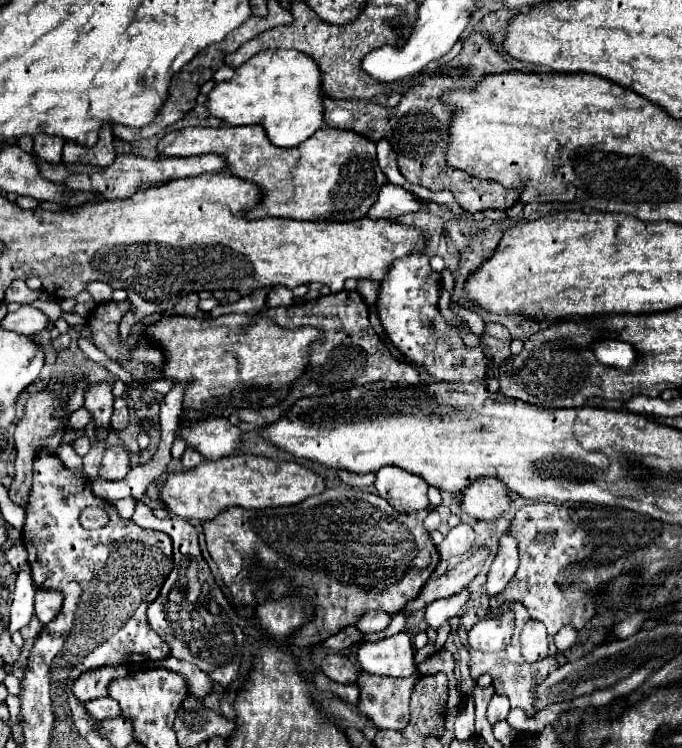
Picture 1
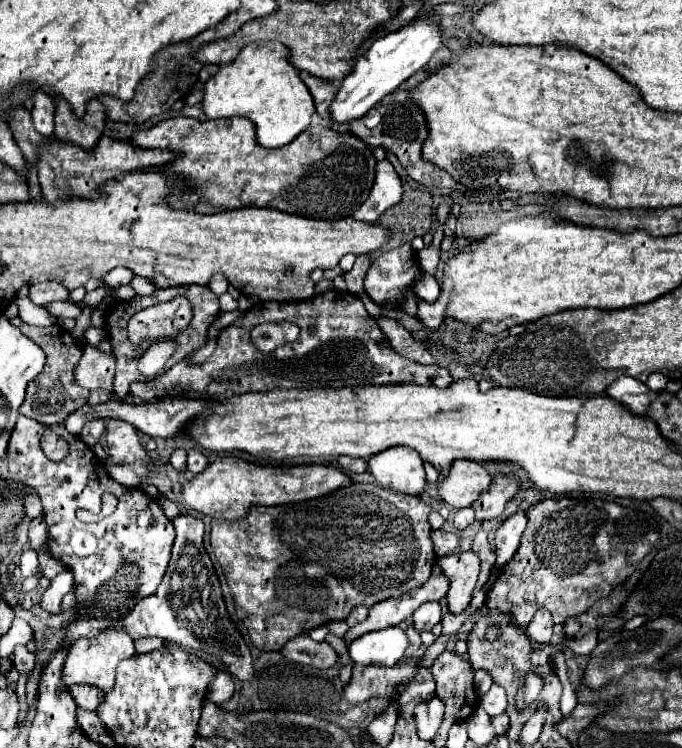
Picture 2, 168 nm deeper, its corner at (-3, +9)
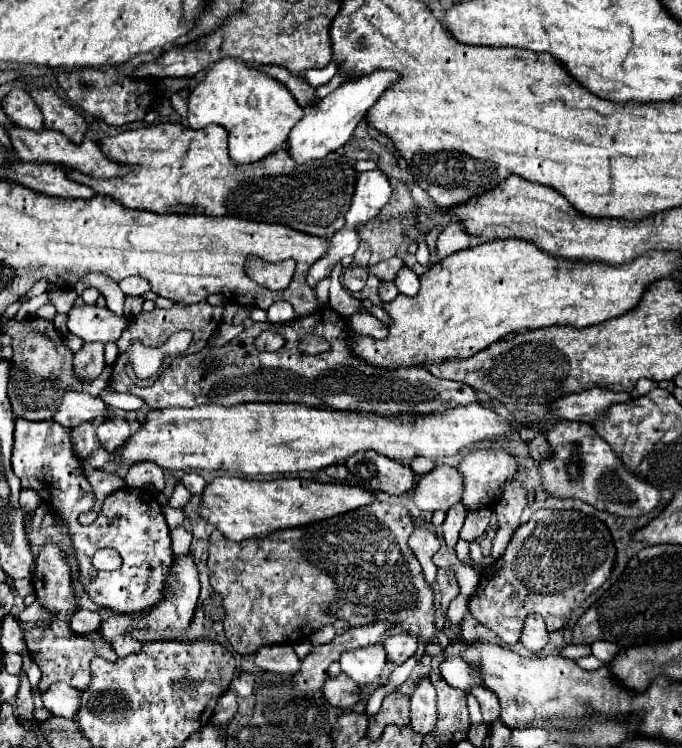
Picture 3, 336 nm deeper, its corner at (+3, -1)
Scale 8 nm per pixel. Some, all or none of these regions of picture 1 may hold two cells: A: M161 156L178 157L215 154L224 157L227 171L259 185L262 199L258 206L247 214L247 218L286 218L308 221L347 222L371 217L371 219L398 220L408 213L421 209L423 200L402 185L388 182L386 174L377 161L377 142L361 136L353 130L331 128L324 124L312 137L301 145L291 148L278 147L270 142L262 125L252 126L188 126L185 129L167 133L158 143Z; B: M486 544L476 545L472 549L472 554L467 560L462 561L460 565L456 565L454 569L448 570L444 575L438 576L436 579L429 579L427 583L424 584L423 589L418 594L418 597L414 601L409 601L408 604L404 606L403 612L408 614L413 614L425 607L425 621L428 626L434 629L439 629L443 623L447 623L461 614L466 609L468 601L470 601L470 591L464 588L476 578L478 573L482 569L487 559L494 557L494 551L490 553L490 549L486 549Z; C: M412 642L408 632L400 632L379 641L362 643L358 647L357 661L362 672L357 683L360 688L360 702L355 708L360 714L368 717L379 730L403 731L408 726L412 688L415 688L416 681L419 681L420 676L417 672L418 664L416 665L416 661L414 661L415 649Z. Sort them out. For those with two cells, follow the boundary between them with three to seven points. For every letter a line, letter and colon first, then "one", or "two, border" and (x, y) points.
A: two, border (388, 182), (378, 191), (375, 201), (367, 211), (368, 215)
B: two, border (464, 588), (453, 595), (433, 600), (425, 607)
C: two, border (362, 671), (394, 677), (406, 677), (417, 673)

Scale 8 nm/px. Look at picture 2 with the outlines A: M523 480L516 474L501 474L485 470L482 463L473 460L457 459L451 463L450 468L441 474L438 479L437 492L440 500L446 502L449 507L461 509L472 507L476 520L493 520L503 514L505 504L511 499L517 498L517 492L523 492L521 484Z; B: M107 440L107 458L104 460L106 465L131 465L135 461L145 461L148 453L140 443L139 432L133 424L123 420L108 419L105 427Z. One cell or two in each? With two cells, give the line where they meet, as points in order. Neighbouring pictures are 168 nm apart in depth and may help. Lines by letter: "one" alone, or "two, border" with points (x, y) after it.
A: two, border (491, 472), (489, 487), (472, 506)
B: one

